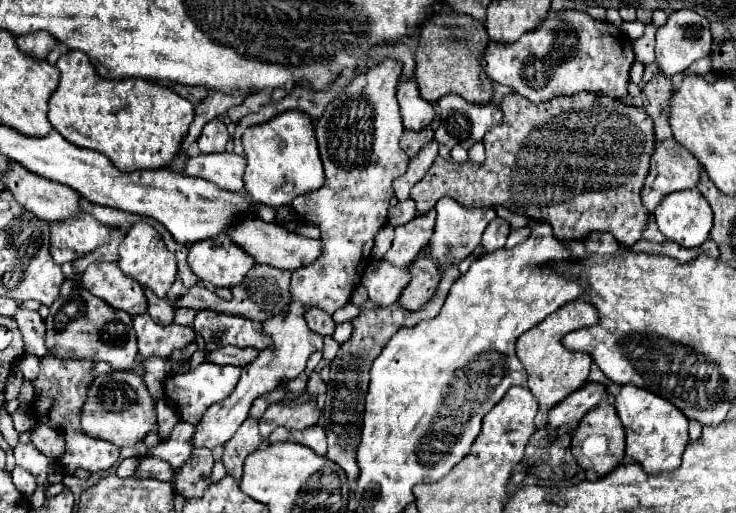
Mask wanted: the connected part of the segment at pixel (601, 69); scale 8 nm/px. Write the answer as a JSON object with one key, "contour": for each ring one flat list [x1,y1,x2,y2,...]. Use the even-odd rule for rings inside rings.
{"contour":[[549,12,537,32,529,32,517,44,489,42,483,68,493,82,513,88,531,102,589,92,623,100,629,96,629,70,635,62,631,38,609,22,593,20,585,12]]}

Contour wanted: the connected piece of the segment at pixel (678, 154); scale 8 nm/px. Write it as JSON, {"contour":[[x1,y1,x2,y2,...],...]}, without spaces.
{"contour":[[673,138,657,142,651,156,651,168,641,190,643,206,653,212,667,194,695,188,699,172,701,166,697,158,679,142]]}

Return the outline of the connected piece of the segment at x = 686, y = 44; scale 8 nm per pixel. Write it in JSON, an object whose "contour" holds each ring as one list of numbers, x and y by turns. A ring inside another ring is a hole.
{"contour":[[695,10,673,12,667,18,667,22,657,30,657,46,655,46,657,66,659,66,661,74,667,76,667,78,681,74,695,60,709,56,711,48,713,48,713,40,711,40,711,32,709,32,709,20,703,18,701,14,697,14]]}

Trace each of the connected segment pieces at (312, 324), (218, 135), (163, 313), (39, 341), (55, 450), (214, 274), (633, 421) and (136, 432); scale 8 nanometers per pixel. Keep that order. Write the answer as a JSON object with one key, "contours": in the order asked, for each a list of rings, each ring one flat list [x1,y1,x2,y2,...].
{"contours":[[[309,308,305,312,305,320,307,320,307,326,321,336,331,336,335,330,333,318,327,312,323,312,321,308]],[[215,118,211,122,205,124,199,140,197,140,197,146,203,154,209,154,209,152,223,152,225,150,225,144,229,140,229,134,227,134,227,126,221,118]],[[145,288,145,296,147,296,147,302,149,302,149,316,157,322,157,324,171,324,173,322,173,302,169,302,167,298,159,298,153,290]],[[19,308,15,314,15,322,23,334,25,352,33,356,45,356,45,322,35,310]],[[47,424,33,426,31,432,33,432,33,444,47,458,57,458,59,460,65,454,65,436,61,432,49,428]],[[207,238,191,244,189,266,201,282,213,288,235,288,255,266,255,260,237,244,219,244,215,238]],[[625,384,615,396,615,410,627,434,625,452,629,458,639,462,645,472,651,474,673,472,675,468,679,468,683,450,689,444,689,418,685,418,685,414,677,406,649,390]],[[109,372,97,376,87,390,85,404,81,408,81,428,99,440,107,440,119,448,133,446,135,442,143,440,151,426,157,422,155,402,141,380,141,376,133,372]]]}

